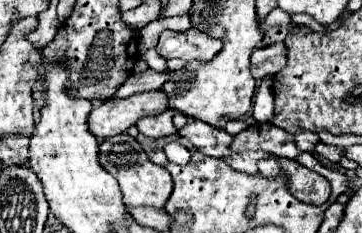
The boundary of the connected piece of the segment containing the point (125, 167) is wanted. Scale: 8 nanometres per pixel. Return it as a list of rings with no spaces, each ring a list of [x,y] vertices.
[[[119,134],[115,138],[107,138],[99,146],[99,160],[103,162],[103,168],[111,172],[119,180],[119,190],[123,194],[123,204],[125,206],[153,206],[153,208],[165,208],[171,190],[173,190],[173,180],[169,172],[163,166],[155,166],[139,142],[131,138],[129,134]]]

